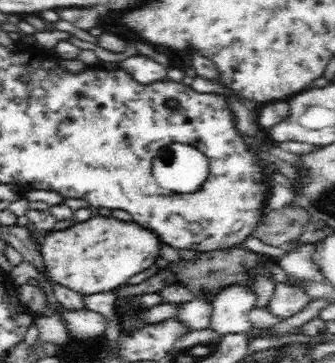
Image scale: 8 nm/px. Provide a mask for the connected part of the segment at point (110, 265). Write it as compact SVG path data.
M103 212L98 216L91 216L87 221L74 223L65 231L57 231L43 240L43 249L41 255L43 264L47 268L47 276L51 276L51 280L55 284L61 284L65 288L69 288L83 295L91 293L105 293L127 282L130 277L143 273L147 269L151 269L153 265L163 266L164 260L161 255L164 242L160 239L159 234L151 230L151 228L141 227L135 221L123 221L123 219L115 219L112 215Z

